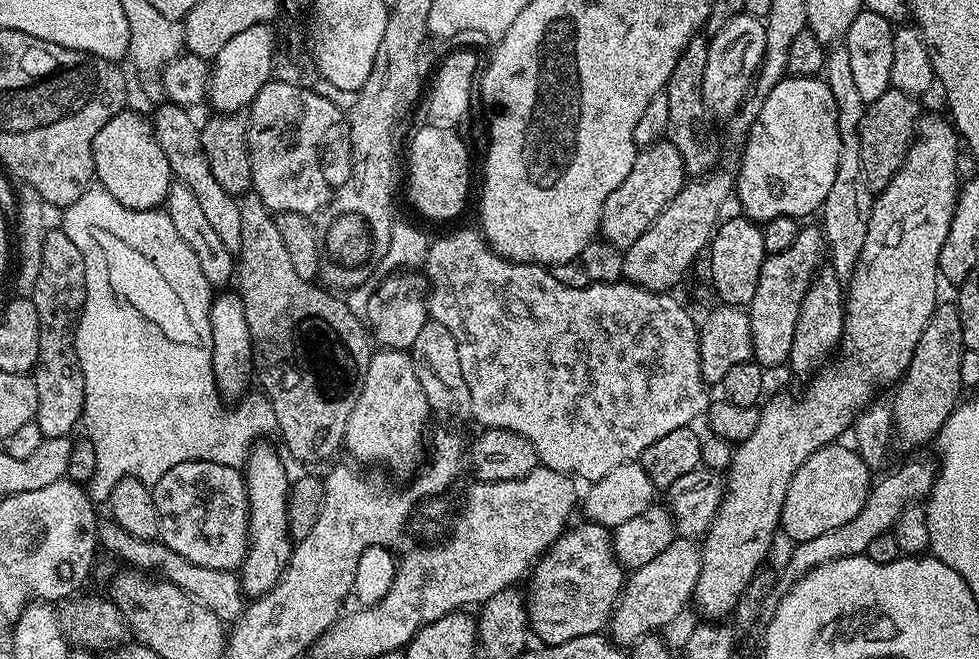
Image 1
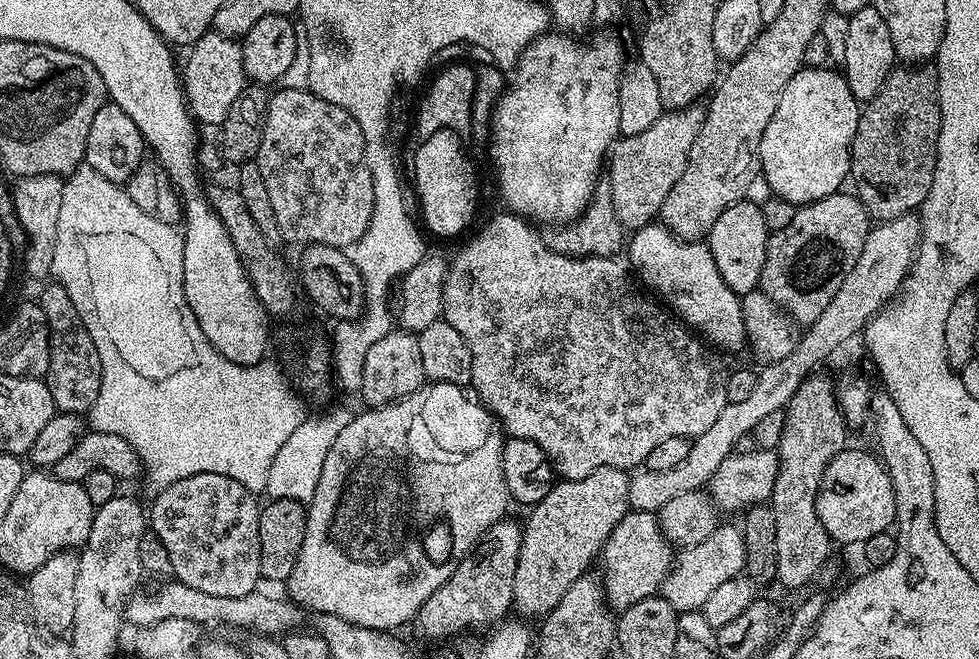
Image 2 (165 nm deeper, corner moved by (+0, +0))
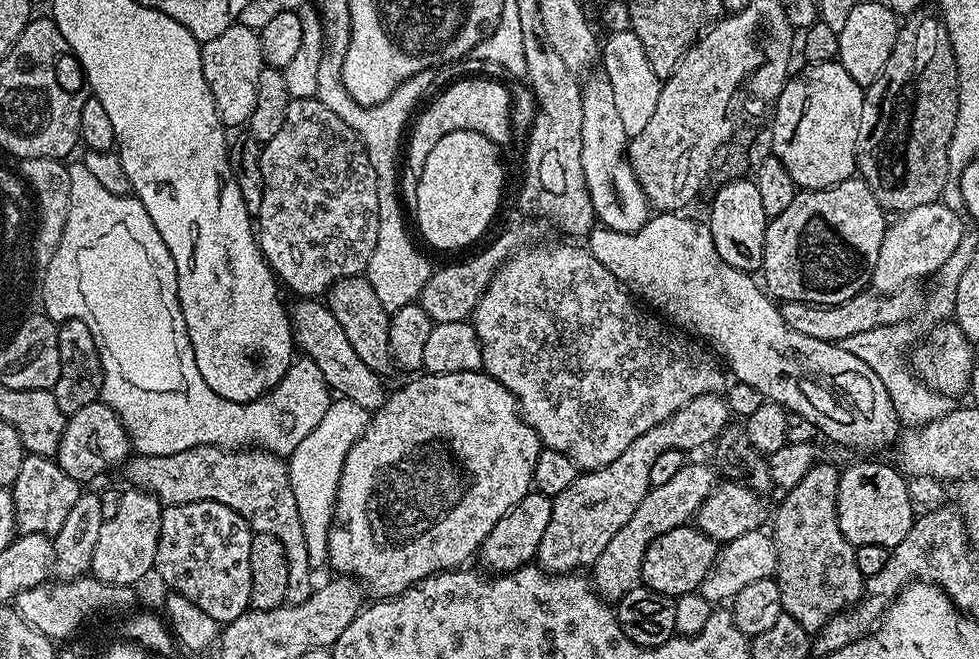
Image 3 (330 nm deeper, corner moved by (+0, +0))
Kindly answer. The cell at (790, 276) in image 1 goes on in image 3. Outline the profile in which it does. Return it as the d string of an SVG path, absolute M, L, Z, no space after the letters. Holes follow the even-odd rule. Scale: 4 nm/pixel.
M859 178L843 180L829 188L809 188L797 191L794 202L790 202L790 207L782 210L782 214L769 219L768 229L766 230L766 254L764 255L764 267L762 269L763 287L780 302L793 300L794 302L806 302L807 304L841 304L846 302L846 298L854 298L859 292L863 292L869 287L874 262L878 262L878 250L882 250L882 238L886 227L884 216L886 217L885 208L880 205L878 198L874 198L868 183Z

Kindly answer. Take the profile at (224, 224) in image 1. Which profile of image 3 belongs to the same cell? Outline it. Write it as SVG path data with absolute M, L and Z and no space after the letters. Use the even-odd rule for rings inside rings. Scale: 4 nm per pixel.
M300 298L295 301L296 305L291 305L290 319L292 321L292 338L297 349L300 348L305 357L322 370L322 378L328 383L329 389L337 397L350 399L360 406L369 410L375 410L384 405L386 391L381 373L372 372L362 358L358 358L354 346L350 346L350 341L346 339L345 332L334 318L334 314L328 309L327 303L316 298Z

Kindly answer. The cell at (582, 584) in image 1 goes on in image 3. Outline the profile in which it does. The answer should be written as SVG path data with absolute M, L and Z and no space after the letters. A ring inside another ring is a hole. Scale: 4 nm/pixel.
M695 526L670 530L666 534L654 538L654 542L650 542L650 546L646 550L646 558L640 575L643 587L651 588L653 592L660 592L669 598L685 596L687 592L695 592L699 589L701 582L710 574L710 570L716 561L717 551L717 541L711 540L705 532L700 531Z

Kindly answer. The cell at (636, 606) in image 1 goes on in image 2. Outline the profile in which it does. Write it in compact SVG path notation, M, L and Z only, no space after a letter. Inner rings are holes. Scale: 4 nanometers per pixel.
M728 522L721 523L719 528L706 538L706 542L698 542L698 546L690 546L683 549L675 557L673 566L664 579L662 599L674 606L677 614L681 612L699 612L704 607L706 598L730 582L730 578L741 575L746 562L746 546L744 545L744 534L739 527L736 528Z

